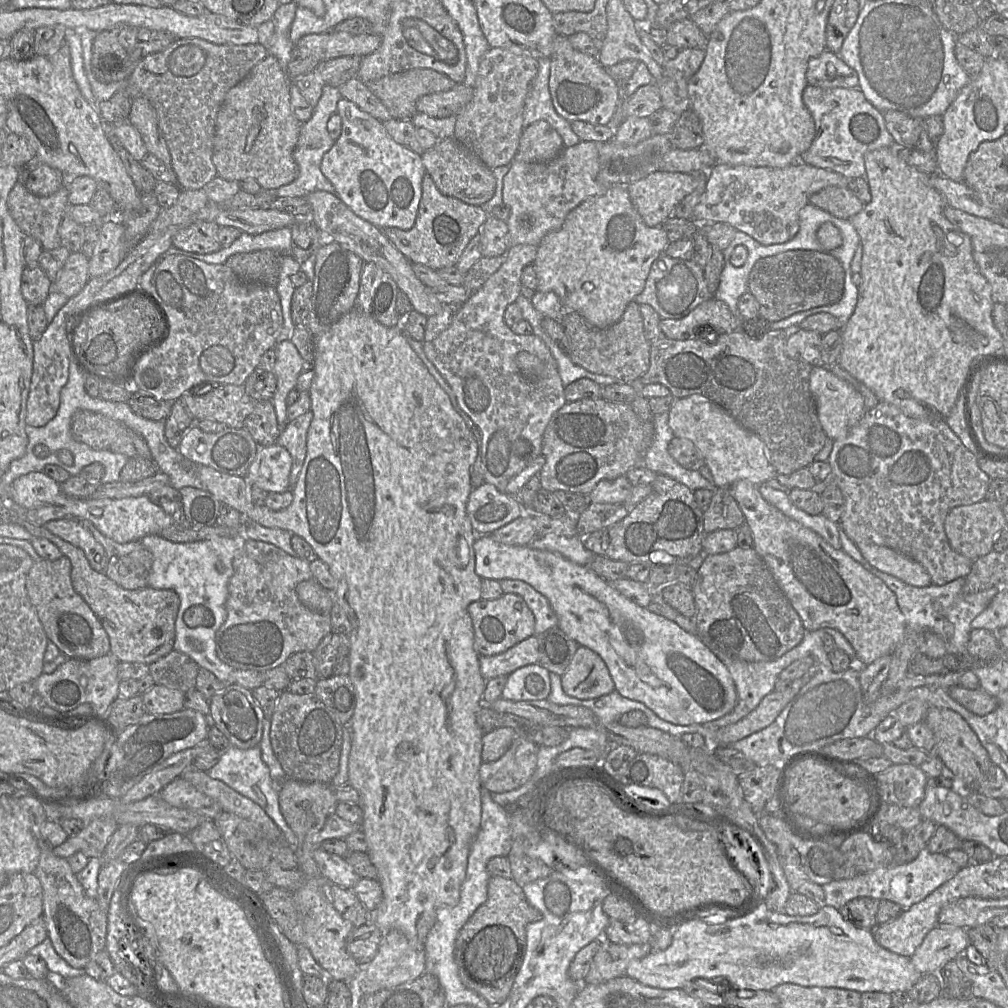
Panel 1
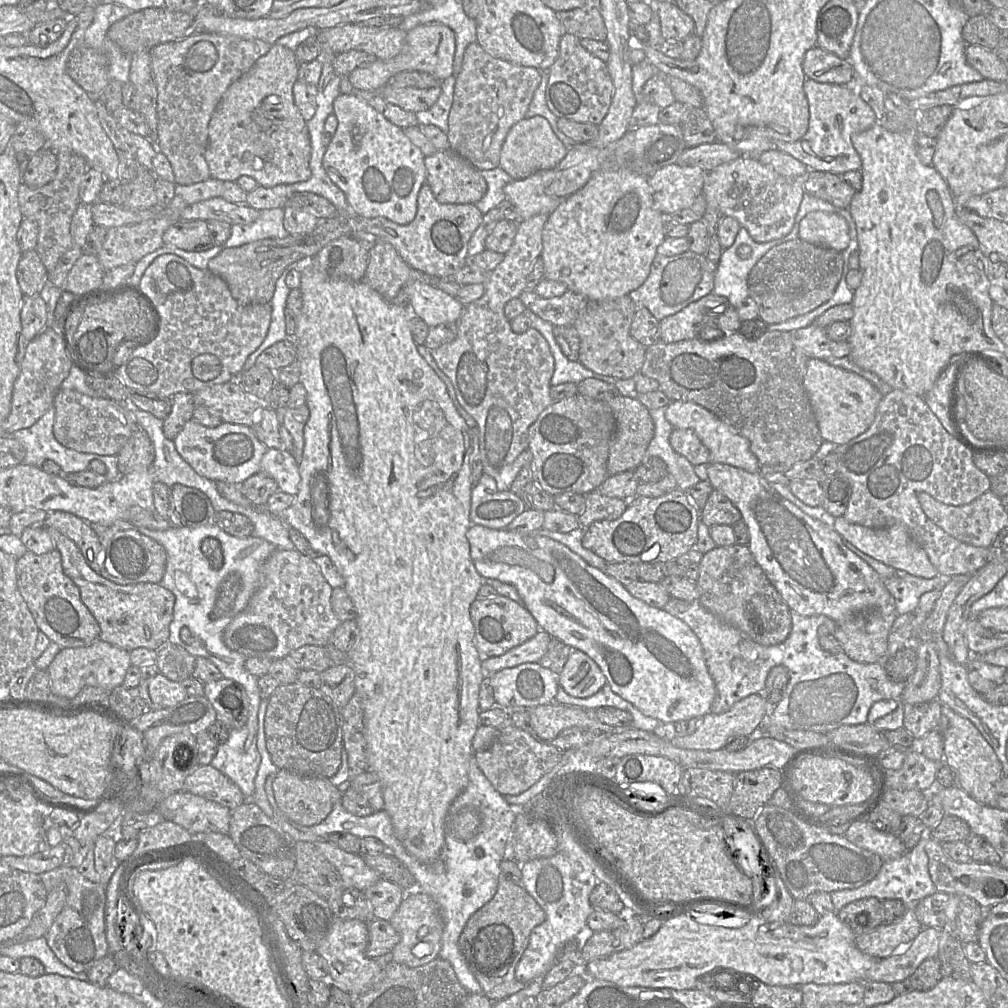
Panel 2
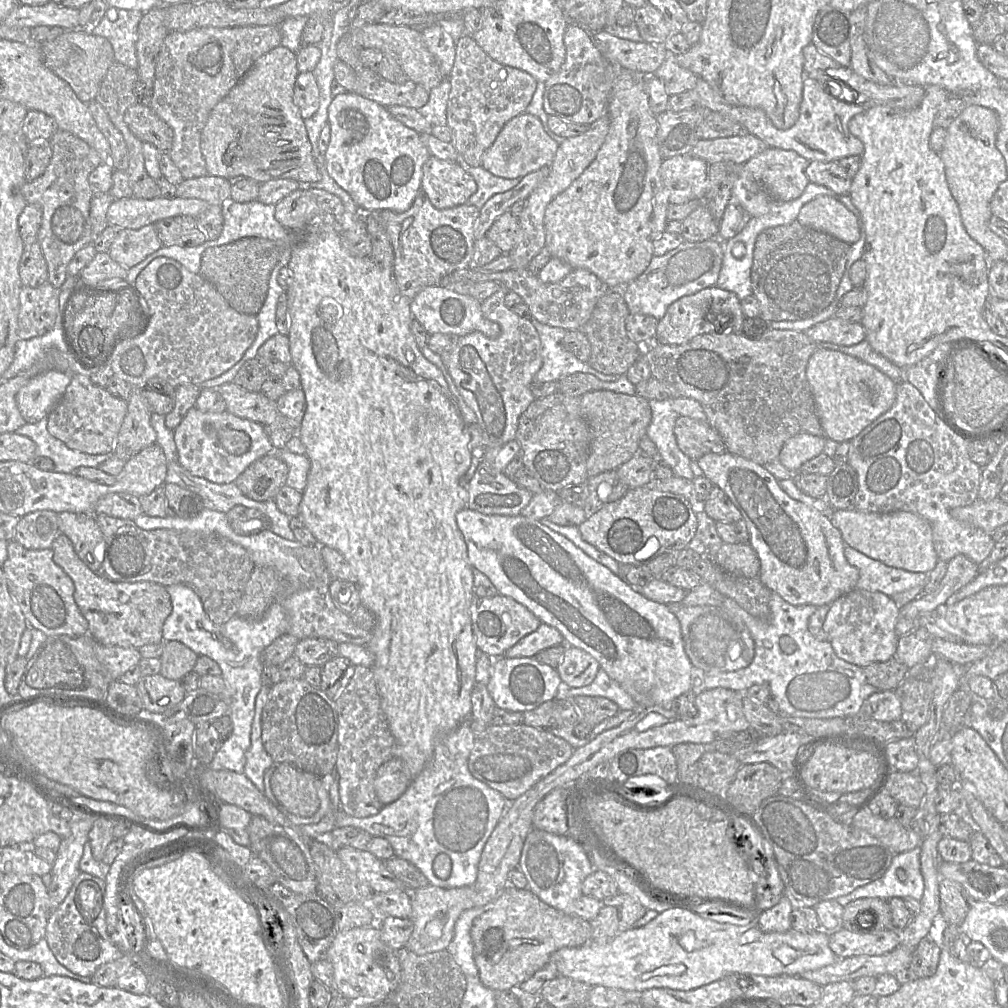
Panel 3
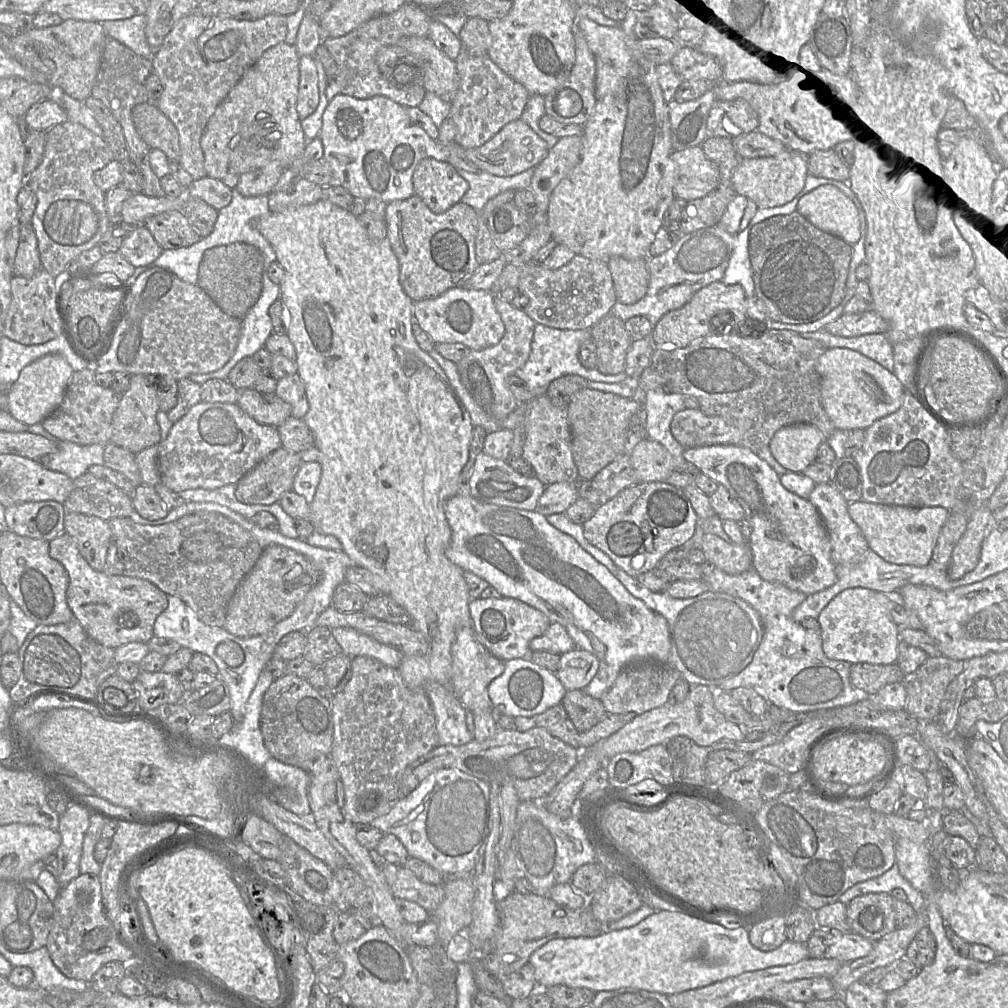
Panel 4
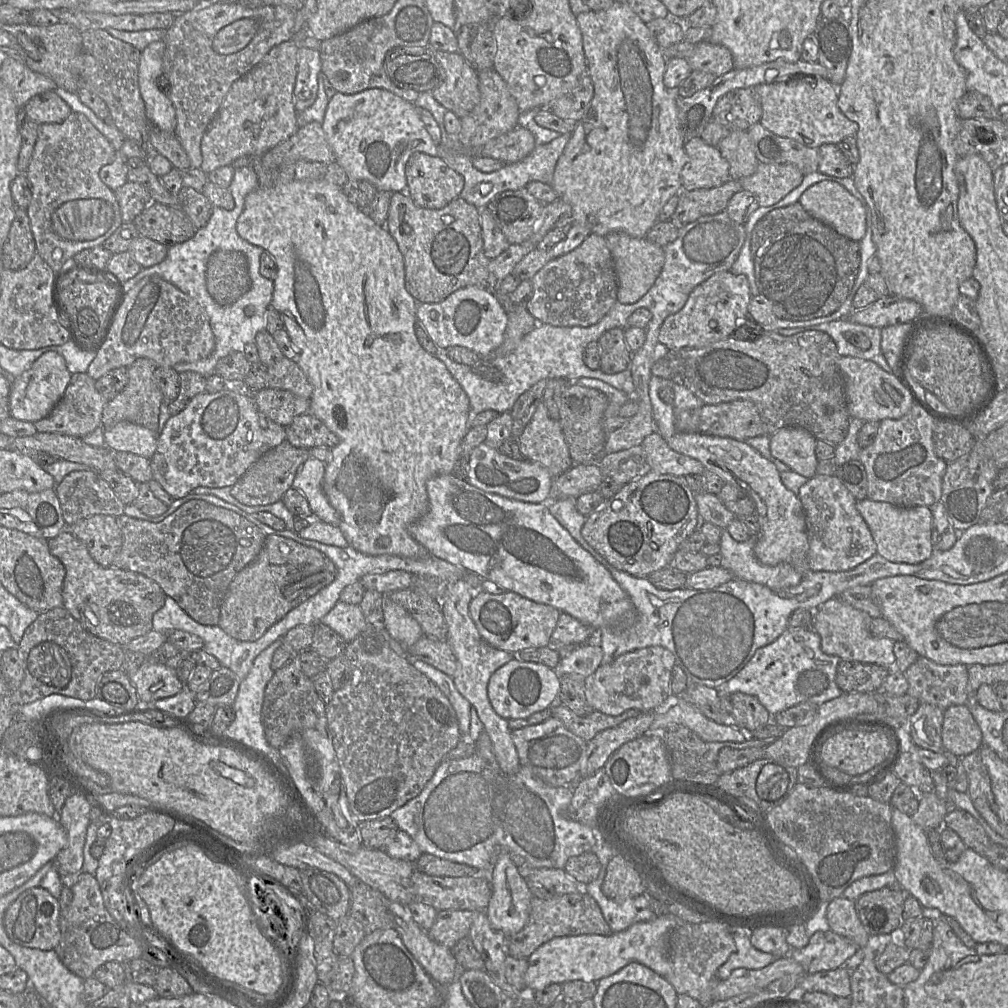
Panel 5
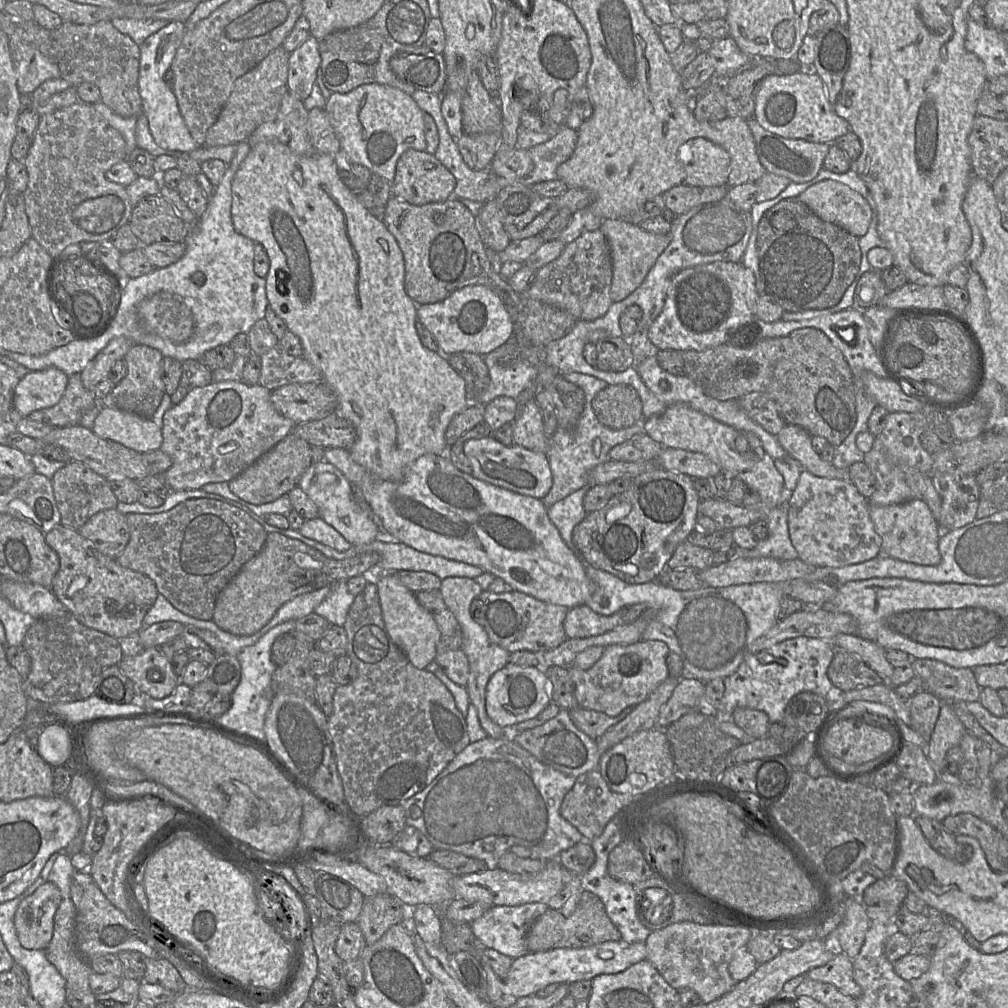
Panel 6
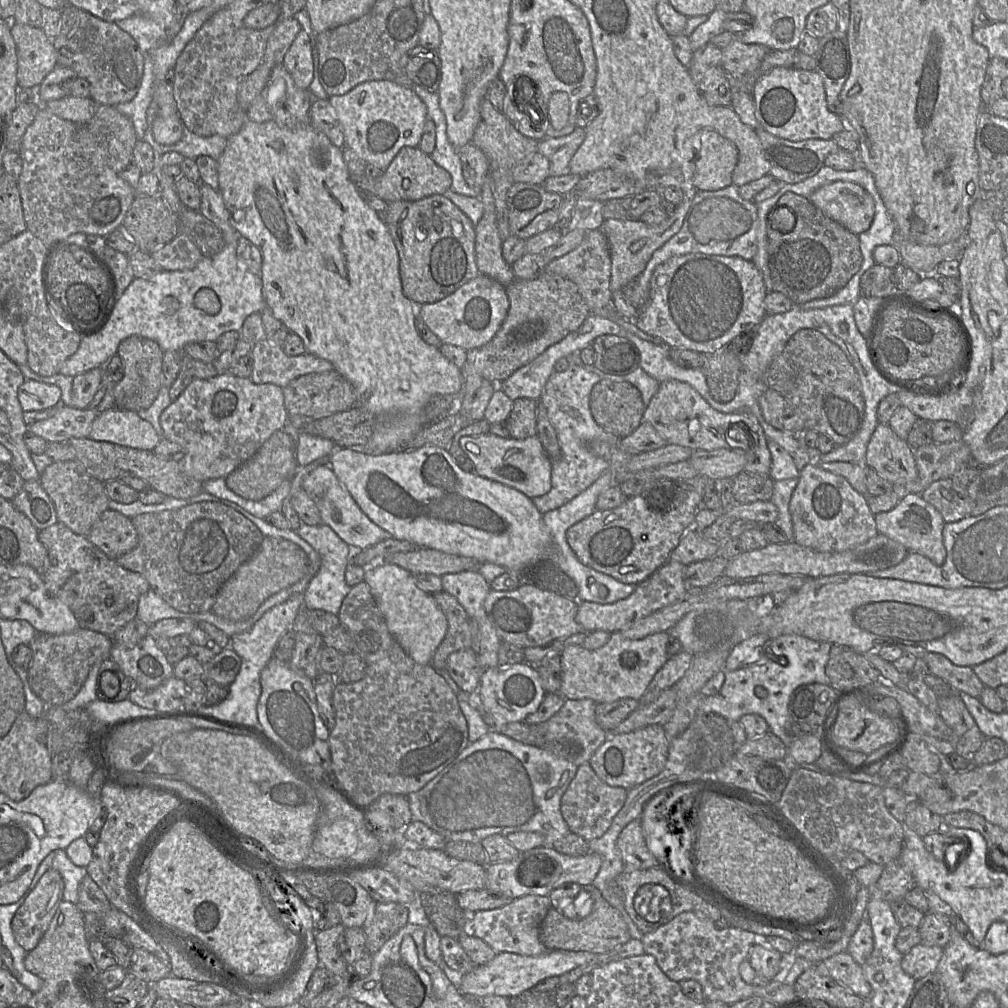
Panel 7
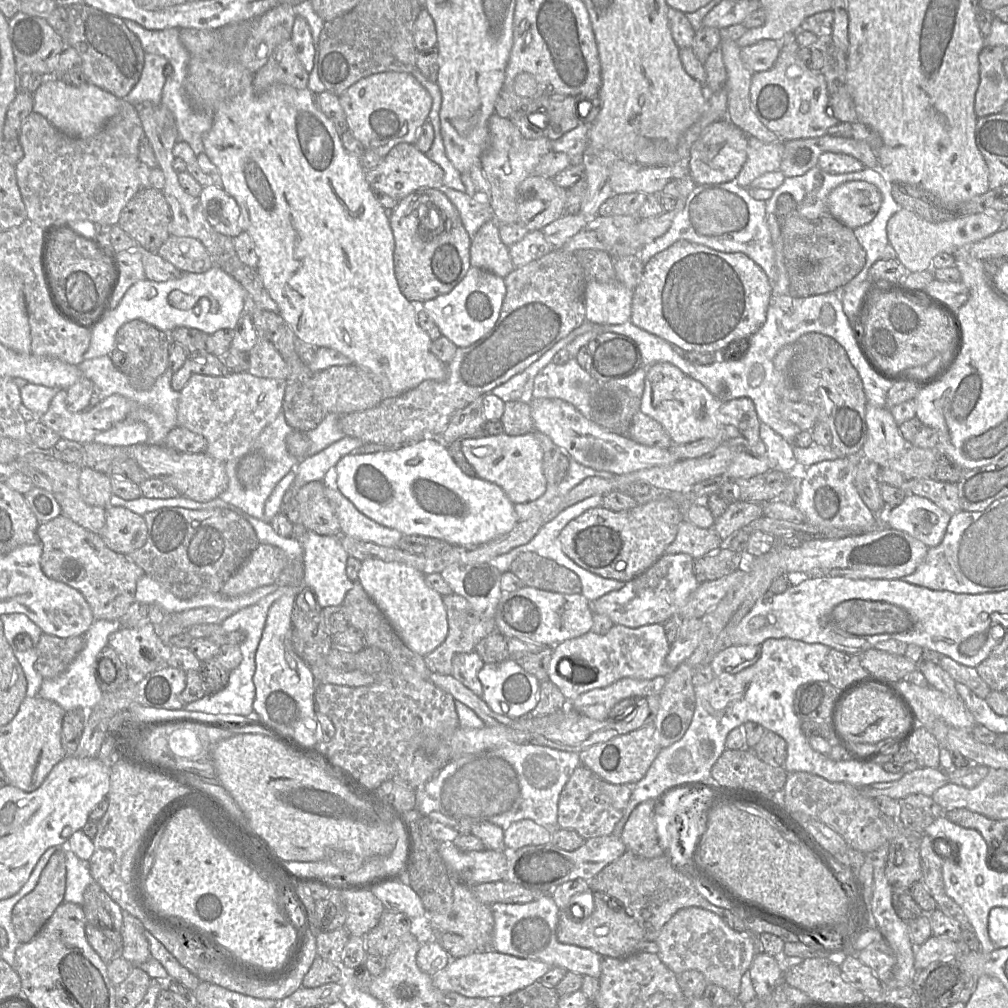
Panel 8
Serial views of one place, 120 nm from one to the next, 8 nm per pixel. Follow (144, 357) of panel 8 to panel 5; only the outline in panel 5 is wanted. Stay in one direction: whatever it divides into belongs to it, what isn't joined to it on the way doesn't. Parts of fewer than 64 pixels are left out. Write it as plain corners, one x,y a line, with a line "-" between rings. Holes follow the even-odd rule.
139,358
127,368
128,383
125,388
109,400
103,409
102,423
104,431
119,422
126,421
143,426
150,431
159,434
160,406
163,403
163,395
155,378
156,365
147,358

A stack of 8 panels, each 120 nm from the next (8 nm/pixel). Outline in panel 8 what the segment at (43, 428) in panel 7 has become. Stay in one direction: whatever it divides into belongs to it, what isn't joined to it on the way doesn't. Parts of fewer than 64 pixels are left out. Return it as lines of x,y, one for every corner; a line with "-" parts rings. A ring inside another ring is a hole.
58,389
47,412
40,417
39,421
56,432
62,439
75,441
82,445
93,442
98,434
111,429
115,425
132,419
133,413
141,407
136,402
116,394
101,400
90,411
72,413
67,409
66,400
66,390

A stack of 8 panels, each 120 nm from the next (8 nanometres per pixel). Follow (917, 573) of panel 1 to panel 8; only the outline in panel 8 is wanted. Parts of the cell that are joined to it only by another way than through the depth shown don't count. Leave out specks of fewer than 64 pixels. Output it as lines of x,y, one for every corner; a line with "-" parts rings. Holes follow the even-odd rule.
910,493
900,505
878,512
884,525
908,533
929,548
941,543
952,517
930,499

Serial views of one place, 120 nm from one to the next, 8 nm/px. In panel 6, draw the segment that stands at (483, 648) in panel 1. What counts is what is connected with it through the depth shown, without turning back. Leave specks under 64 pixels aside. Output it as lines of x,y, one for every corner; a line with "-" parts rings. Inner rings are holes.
483,590
470,606
472,618
484,628
490,640
510,653
518,650
544,652
557,647
567,638
564,630
567,611
565,606
544,602
516,590
503,593

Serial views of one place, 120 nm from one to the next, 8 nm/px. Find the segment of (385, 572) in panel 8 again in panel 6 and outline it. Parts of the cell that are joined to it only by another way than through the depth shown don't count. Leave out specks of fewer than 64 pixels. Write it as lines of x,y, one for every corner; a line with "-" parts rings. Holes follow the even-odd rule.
384,573
375,582
389,636
414,667
425,669
437,654
439,630
433,616
418,603
415,593
406,588
394,573

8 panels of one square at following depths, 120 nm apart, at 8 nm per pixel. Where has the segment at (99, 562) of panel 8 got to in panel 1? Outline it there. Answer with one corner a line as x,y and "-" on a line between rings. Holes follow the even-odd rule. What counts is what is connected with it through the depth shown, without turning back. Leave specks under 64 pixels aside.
18,517
15,524
24,527
34,537
48,539
70,560
73,588
100,620
109,637
110,653
118,661
150,665
174,650
175,620
180,606
180,598
175,591
151,587
124,589
105,573
95,571
81,548
53,534
44,525
29,522
26,517

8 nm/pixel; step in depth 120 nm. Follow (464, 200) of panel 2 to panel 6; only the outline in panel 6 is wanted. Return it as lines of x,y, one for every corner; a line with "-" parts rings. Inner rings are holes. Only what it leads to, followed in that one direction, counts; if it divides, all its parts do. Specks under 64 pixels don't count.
407,149
399,157
395,176
391,182
391,194
412,205
441,202
453,197
456,179
453,174
434,156
424,151

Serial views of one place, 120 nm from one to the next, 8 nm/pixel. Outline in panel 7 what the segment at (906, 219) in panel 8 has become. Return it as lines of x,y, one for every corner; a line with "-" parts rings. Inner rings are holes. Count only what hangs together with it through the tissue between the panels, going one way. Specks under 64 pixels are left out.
895,227
893,244
899,251
901,263
917,272
921,279
935,276
936,266
948,259
959,259
970,238
964,233
958,239
940,246
921,245
903,238

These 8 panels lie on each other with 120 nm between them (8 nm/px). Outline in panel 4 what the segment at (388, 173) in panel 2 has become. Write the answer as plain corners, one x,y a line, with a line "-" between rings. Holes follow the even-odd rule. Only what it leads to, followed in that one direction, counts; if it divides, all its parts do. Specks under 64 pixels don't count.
341,92
327,104
318,135
323,145
322,161
332,171
335,183
345,188
356,200
378,199
389,203
407,199
414,195
412,175
421,159
447,162
451,143
431,139
422,128
411,122
405,108
385,96
359,99

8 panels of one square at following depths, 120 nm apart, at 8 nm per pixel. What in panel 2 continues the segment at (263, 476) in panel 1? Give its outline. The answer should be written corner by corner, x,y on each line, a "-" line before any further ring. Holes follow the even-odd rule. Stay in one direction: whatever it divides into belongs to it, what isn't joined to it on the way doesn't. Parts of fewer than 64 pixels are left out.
269,448
262,457
260,471
270,475
278,484
279,490
296,495
301,476
299,462
287,450

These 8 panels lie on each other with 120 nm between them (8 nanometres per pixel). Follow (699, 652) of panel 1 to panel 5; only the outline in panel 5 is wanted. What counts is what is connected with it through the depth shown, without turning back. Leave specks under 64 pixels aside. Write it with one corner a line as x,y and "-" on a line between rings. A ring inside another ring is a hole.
455,473
435,476
428,480
427,485
428,510
424,516
412,524
410,532
414,539
423,545
430,553
438,558
446,560
454,565
462,567
466,572
475,572
484,580
491,580
505,591
520,594
534,602
550,605
558,609
561,613
567,613
587,624
595,631
606,626
621,627
626,623
632,624
636,614
634,605
627,592
612,577
611,573
599,563
588,551
586,551
564,528
559,521
550,513
547,503
530,503
507,498
495,493
486,492
473,485
468,480
459,478

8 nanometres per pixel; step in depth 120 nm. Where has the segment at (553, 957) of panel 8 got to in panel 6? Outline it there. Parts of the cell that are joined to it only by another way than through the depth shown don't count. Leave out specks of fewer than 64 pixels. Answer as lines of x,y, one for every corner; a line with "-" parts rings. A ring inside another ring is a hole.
543,902
493,906
471,922
470,928
480,946
494,949
515,959
529,952
525,944
525,936
531,924
547,909
548,905

